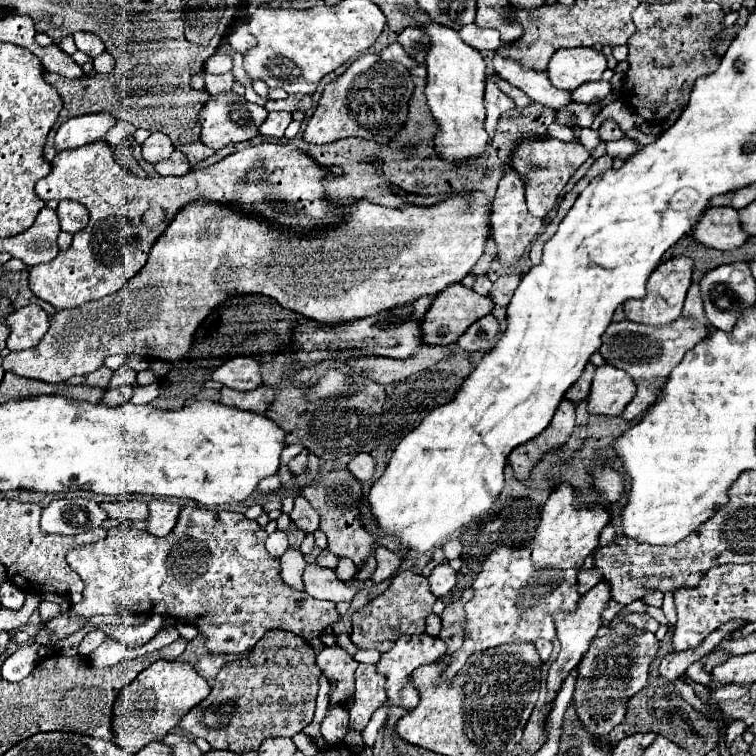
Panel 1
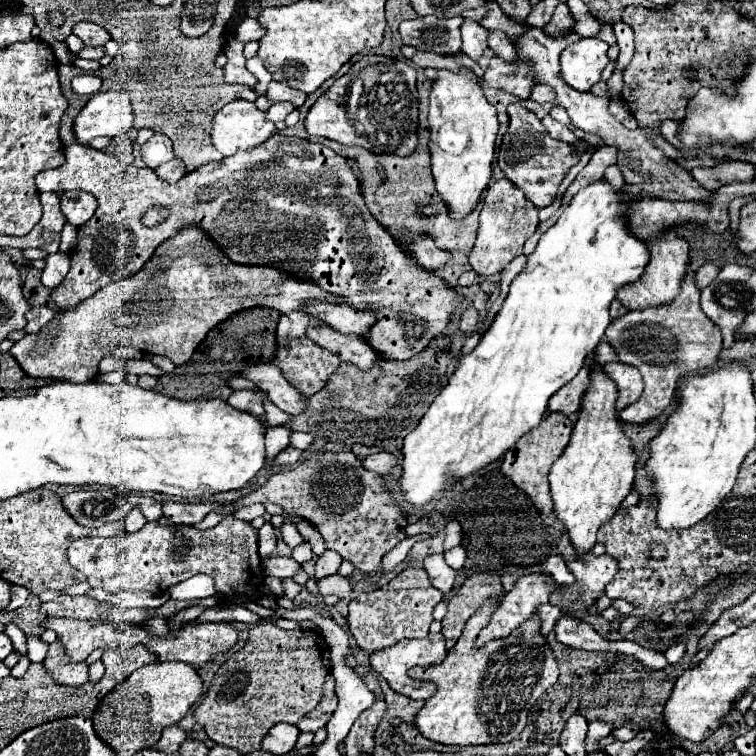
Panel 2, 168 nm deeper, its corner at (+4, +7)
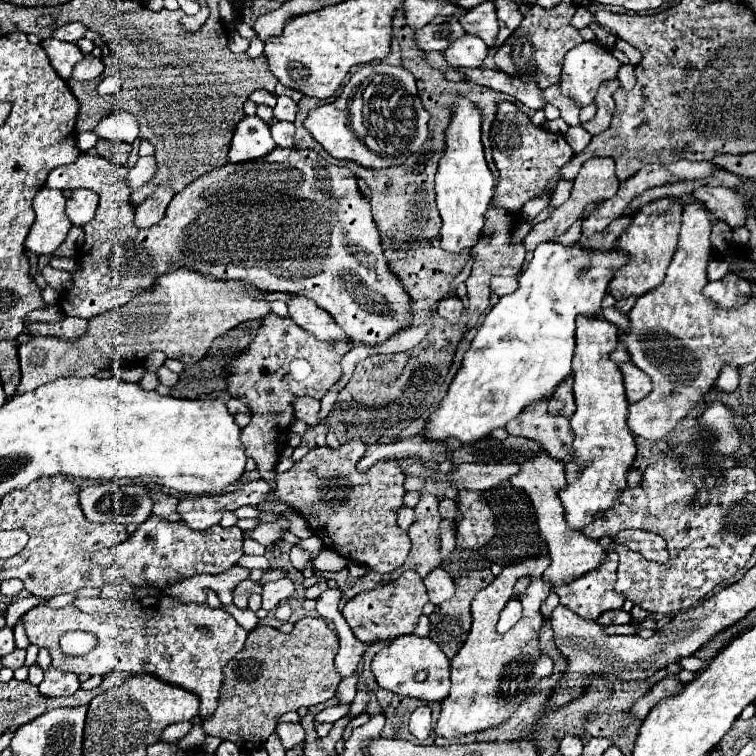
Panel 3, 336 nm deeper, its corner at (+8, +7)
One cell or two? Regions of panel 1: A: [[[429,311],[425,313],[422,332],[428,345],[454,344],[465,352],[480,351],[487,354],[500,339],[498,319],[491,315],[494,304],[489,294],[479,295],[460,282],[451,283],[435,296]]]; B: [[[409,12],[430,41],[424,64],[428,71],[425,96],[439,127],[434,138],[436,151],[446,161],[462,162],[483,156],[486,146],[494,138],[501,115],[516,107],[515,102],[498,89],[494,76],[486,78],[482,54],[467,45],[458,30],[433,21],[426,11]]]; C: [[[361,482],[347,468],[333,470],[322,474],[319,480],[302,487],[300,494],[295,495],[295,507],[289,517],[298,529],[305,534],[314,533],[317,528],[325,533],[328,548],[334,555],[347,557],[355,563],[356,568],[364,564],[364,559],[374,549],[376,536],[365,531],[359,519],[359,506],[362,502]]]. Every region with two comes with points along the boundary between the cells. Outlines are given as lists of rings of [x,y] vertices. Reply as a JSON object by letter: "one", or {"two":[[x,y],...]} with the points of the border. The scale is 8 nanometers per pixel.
{"A":{"two":[[490,314],[481,316],[455,341],[455,344]]},"B":{"two":[[486,78],[483,91],[483,106],[485,109],[483,128],[490,139]]},"C":{"two":[[299,494],[318,515],[319,527]]}}

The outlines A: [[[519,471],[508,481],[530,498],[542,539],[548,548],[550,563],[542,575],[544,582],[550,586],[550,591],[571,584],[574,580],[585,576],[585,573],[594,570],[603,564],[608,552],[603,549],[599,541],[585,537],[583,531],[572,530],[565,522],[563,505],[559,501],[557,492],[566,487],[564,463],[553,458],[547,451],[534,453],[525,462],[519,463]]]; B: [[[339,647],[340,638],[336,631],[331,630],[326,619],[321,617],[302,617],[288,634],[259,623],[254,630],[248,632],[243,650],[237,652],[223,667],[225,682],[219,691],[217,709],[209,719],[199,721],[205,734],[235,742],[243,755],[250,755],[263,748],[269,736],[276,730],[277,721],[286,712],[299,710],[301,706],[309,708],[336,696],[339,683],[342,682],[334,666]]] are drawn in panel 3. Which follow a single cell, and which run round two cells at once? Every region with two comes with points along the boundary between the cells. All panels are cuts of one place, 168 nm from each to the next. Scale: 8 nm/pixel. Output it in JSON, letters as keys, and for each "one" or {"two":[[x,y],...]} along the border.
{"A":"one","B":"one"}

